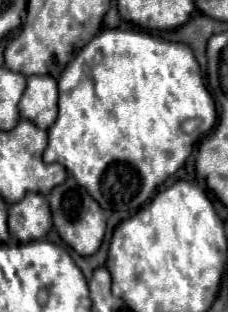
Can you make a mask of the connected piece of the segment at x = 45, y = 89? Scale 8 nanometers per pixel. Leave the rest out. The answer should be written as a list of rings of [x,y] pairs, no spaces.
[[[28,76],[26,90],[20,100],[20,116],[32,120],[38,128],[50,128],[58,116],[58,88],[52,76]]]

